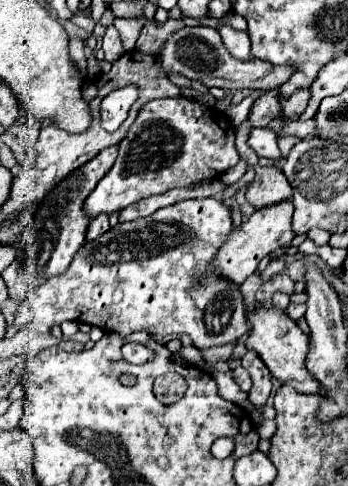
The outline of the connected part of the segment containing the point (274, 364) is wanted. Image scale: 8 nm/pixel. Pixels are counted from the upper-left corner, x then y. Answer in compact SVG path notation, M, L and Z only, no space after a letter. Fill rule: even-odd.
M245 303L247 307L247 319L251 323L249 337L245 341L249 351L255 351L261 361L267 365L271 375L279 379L281 383L291 385L299 393L319 393L319 383L309 375L305 367L305 355L309 351L309 335L305 335L297 323L279 307L267 305L267 303Z

